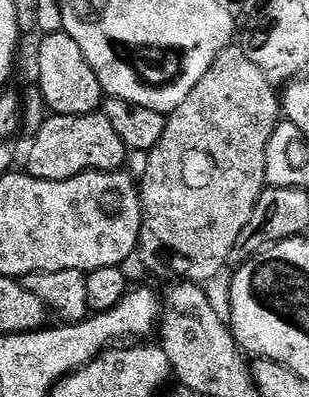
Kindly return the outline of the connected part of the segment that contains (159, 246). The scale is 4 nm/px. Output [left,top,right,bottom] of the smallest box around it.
[139,46,282,285]

